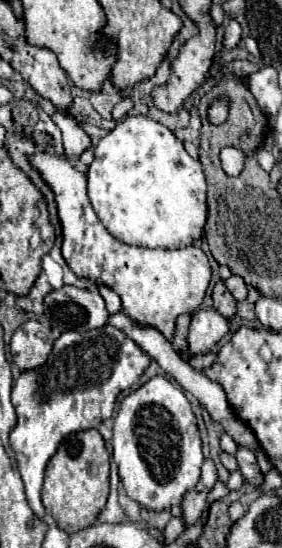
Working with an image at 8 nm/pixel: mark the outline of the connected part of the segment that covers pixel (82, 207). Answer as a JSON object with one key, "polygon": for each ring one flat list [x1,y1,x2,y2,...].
{"polygon":[[38,152,36,156,30,156,30,162,40,170,42,178,56,194,58,216,64,228,62,254,72,272,76,272,76,276,88,276,96,284,106,284,120,296,122,312,126,316,132,316,132,320,140,324,152,324,154,328,160,328,164,336,172,338,176,316,196,312,210,286,212,270,202,248,152,250,124,244,100,224,86,194,86,176,80,174,68,158,52,156,52,152]]}

